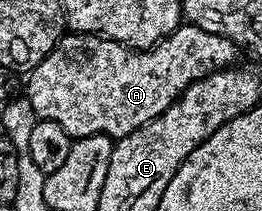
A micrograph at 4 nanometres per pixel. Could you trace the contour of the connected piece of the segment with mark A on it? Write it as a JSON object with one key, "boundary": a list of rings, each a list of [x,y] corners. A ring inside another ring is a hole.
{"boundary":[[[182,24],[178,30],[171,32],[171,36],[167,36],[150,50],[131,50],[122,42],[112,42],[110,38],[69,32],[57,41],[55,49],[35,69],[29,71],[27,99],[38,119],[46,118],[59,124],[59,128],[63,128],[63,132],[67,132],[74,140],[92,134],[106,134],[108,138],[116,140],[155,120],[155,116],[159,116],[172,102],[176,102],[191,84],[217,70],[234,65],[238,61],[237,54],[239,55],[239,48],[230,38],[215,36],[215,32],[203,32],[203,28],[188,24]]]}

